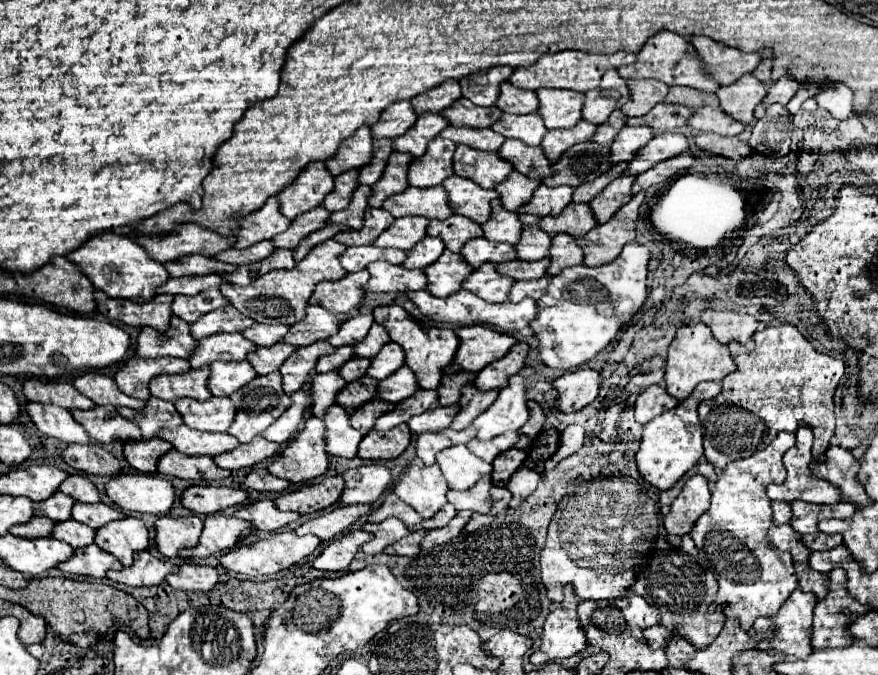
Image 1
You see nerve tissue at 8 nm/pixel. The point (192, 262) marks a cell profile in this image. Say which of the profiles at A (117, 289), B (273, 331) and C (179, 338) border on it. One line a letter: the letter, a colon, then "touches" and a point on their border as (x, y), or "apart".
A: touches (167, 271)
B: apart
C: apart

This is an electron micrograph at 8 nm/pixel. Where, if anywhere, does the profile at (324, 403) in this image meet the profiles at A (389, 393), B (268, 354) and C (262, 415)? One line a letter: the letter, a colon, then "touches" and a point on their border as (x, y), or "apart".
A: apart
B: apart
C: apart

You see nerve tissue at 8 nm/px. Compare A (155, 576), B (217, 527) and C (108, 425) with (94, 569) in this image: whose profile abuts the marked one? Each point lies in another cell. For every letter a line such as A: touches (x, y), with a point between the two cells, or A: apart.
A: touches (113, 570)
B: apart
C: apart

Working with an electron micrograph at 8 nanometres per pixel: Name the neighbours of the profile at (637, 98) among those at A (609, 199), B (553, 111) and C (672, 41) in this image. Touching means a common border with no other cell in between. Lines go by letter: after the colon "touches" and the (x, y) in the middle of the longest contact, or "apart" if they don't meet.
A: apart
B: apart
C: touches (650, 78)

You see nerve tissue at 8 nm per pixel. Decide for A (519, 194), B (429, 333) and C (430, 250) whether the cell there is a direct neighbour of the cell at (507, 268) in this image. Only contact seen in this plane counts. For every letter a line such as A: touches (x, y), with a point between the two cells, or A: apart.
A: apart
B: apart
C: apart

